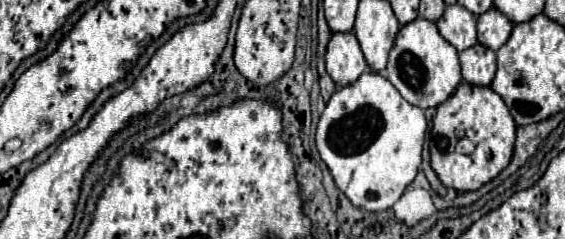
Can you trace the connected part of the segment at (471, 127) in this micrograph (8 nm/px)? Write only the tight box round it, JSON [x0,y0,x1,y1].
[430,83,516,193]

